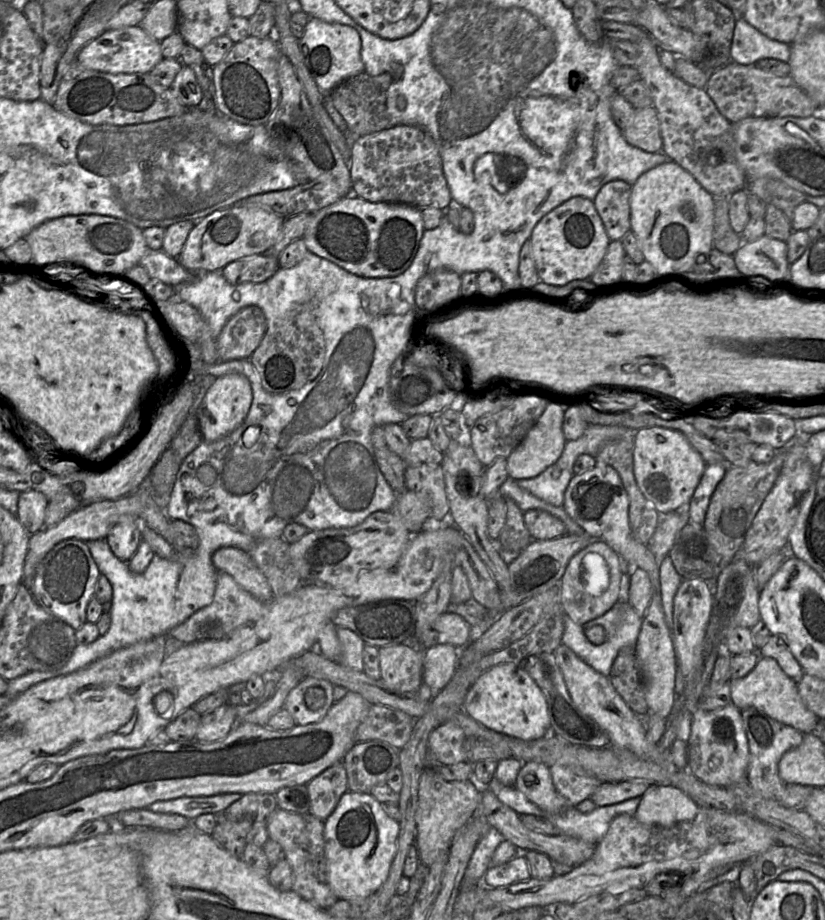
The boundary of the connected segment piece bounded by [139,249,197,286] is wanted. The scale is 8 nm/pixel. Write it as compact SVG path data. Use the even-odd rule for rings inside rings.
M148 249L140 263L153 281L161 281L171 286L184 282L192 282L196 273L185 269L177 259L170 257L163 250Z

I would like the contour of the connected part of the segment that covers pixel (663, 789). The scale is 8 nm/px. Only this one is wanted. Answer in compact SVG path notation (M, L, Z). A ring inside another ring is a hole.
M651 785L634 817L643 824L671 827L694 819L698 808L690 796L675 786Z

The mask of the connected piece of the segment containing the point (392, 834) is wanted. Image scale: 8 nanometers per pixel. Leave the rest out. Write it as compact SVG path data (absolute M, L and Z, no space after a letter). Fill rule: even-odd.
M347 791L335 810L324 821L325 857L330 887L338 899L363 899L374 893L386 880L398 848L399 822L389 817L382 804L370 793Z

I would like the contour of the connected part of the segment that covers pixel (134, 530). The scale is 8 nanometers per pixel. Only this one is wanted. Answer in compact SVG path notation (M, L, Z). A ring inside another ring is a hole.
M133 517L122 518L106 536L112 552L124 562L136 553L141 540L141 524Z

